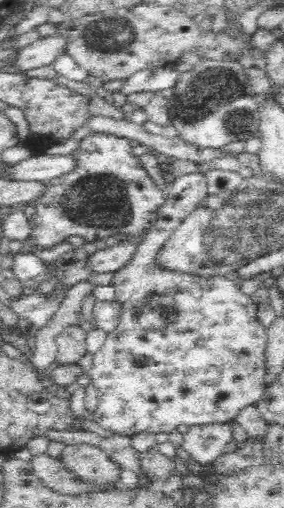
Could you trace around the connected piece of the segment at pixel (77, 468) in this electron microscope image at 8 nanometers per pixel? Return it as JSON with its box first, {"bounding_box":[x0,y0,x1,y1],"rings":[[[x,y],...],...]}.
{"bounding_box":[60,443,123,482],"rings":[[[78,443],[78,445],[65,447],[60,459],[67,467],[70,467],[73,473],[85,481],[119,482],[123,472],[122,467],[118,463],[112,462],[100,446],[92,445],[92,443]]]}

